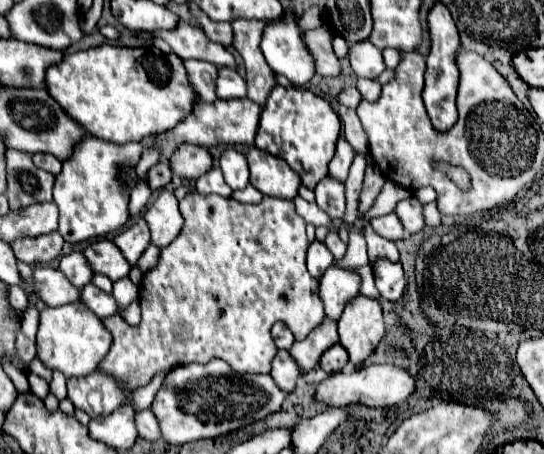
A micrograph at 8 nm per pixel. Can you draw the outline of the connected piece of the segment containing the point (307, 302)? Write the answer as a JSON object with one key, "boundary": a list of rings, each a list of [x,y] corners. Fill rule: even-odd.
{"boundary":[[[198,192],[186,194],[180,200],[180,212],[184,218],[184,228],[182,232],[176,236],[174,242],[170,242],[166,248],[160,250],[160,258],[158,264],[146,272],[142,276],[140,282],[140,306],[142,306],[142,322],[138,326],[128,326],[118,314],[112,314],[108,318],[102,320],[104,328],[112,334],[112,346],[108,350],[108,354],[104,356],[104,360],[98,364],[98,372],[104,372],[108,376],[112,376],[124,390],[132,390],[132,388],[140,388],[146,386],[156,374],[172,370],[172,366],[182,366],[182,364],[206,364],[212,358],[222,358],[230,364],[230,368],[234,368],[234,372],[242,372],[242,374],[268,374],[272,368],[272,360],[276,356],[276,346],[272,342],[270,336],[270,328],[276,322],[284,322],[296,340],[306,340],[308,334],[322,324],[324,320],[324,308],[322,302],[318,300],[318,280],[312,278],[306,270],[306,248],[308,248],[308,238],[306,238],[306,224],[304,220],[296,214],[294,210],[294,202],[292,200],[282,200],[282,198],[272,198],[272,196],[264,196],[260,204],[242,204],[236,202],[234,198],[220,198],[220,196],[198,196]]]}

